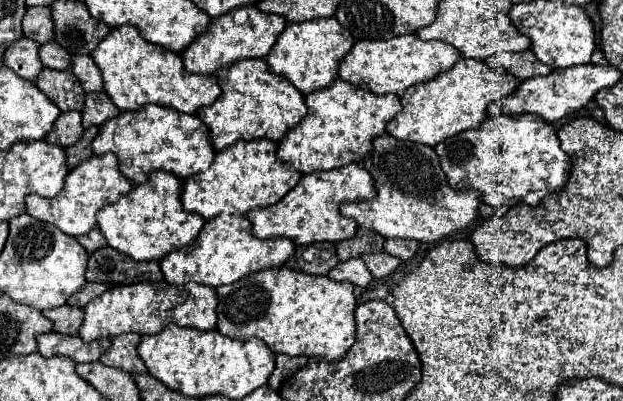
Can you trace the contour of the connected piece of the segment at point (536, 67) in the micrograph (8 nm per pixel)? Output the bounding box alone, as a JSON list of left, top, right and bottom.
[485,49,551,81]

